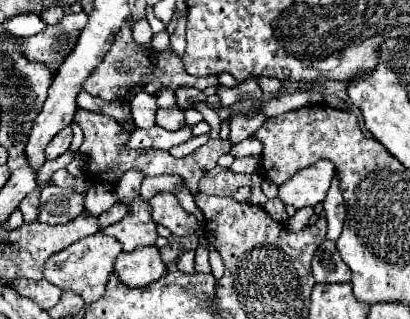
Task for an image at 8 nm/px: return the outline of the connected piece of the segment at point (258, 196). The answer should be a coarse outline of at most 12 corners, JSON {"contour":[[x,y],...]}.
{"contour":[[257,173],[251,175],[249,203],[259,205],[267,201],[261,191],[261,179]]}

